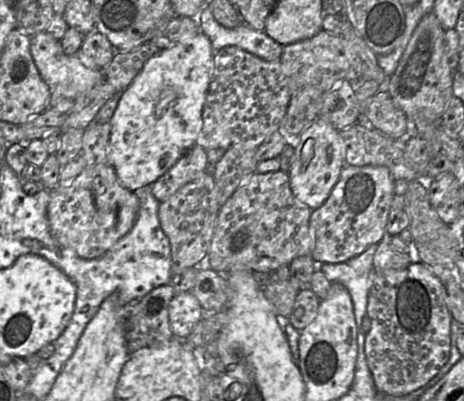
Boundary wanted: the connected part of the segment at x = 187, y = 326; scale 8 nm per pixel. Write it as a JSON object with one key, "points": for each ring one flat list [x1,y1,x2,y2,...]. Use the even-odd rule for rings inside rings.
{"points":[[191,291,176,293,169,305,173,338,186,339,205,314,199,300]]}

